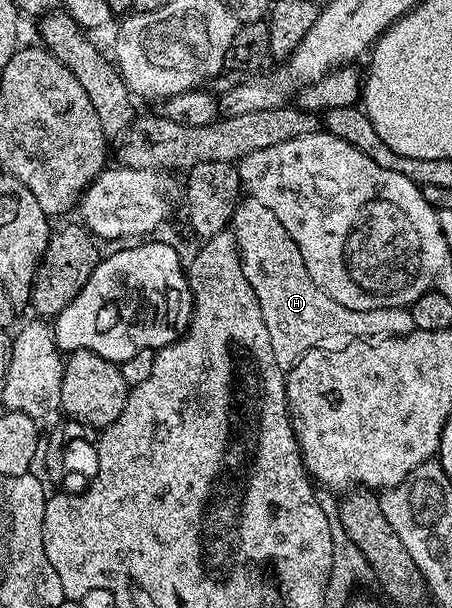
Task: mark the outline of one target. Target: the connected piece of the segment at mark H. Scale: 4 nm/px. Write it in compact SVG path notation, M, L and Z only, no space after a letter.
M232 221L230 226L236 234L236 243L240 250L240 262L244 268L254 295L262 307L262 319L266 319L266 331L270 331L270 347L279 350L282 345L282 361L291 367L305 357L312 349L332 343L335 337L340 339L383 339L401 337L416 330L411 308L407 309L371 309L354 311L334 303L310 279L302 251L290 239L282 223L276 225L240 225Z

